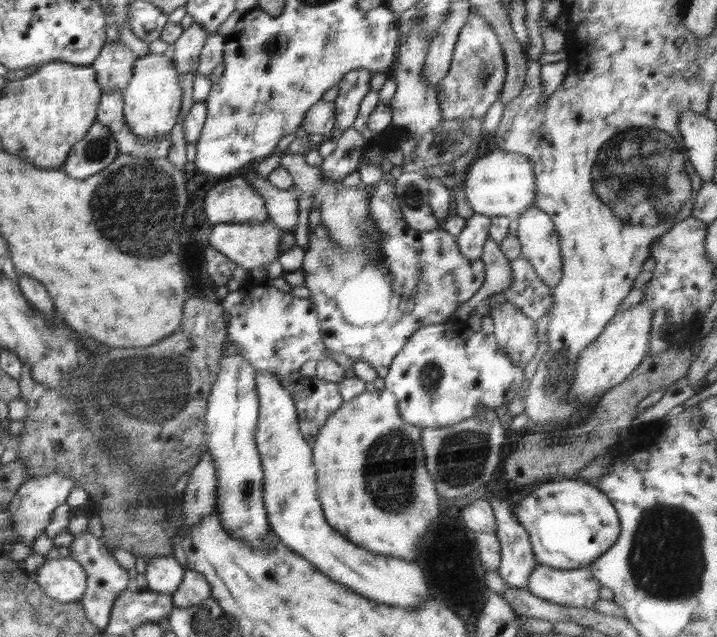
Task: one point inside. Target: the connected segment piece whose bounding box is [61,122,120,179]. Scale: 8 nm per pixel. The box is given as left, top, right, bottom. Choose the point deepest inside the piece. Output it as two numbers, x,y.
98,149

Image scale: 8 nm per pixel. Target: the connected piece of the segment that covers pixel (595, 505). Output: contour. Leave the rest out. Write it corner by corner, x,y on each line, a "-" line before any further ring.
582,478
543,483
522,499
514,512
528,531
536,562
553,569
588,567
618,540
621,531
620,518
609,498

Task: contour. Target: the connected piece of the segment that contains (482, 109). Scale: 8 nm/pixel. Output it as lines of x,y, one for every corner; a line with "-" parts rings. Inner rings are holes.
470,12
456,41
446,76
438,82
437,99
442,118
483,118
498,101
506,80
506,61
502,47
492,25
474,12

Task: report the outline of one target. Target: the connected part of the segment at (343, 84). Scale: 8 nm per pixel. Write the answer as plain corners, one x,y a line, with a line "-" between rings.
356,69
347,72
338,82
337,97
333,100
336,103
336,120
334,128
344,131
353,126
360,102
370,92
370,78
373,72
368,69

